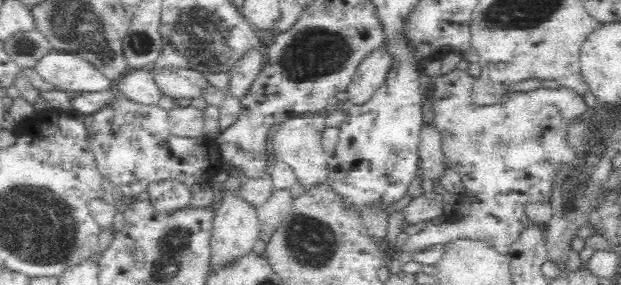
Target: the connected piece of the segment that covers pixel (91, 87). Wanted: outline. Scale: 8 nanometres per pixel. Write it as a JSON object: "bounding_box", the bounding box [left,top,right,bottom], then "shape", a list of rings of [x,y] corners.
{"bounding_box":[32,51,113,95],"shape":[[[52,51],[45,54],[32,70],[45,83],[53,85],[54,89],[75,95],[113,87],[91,64],[74,56],[73,52]]]}

